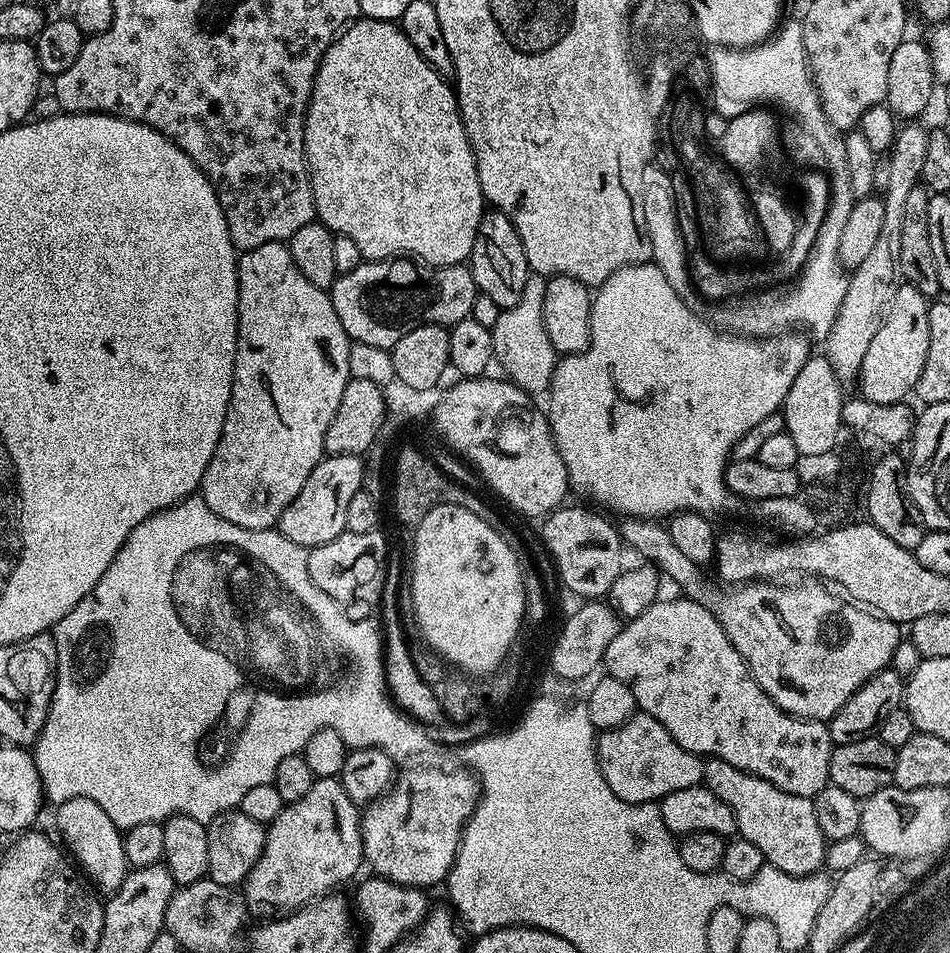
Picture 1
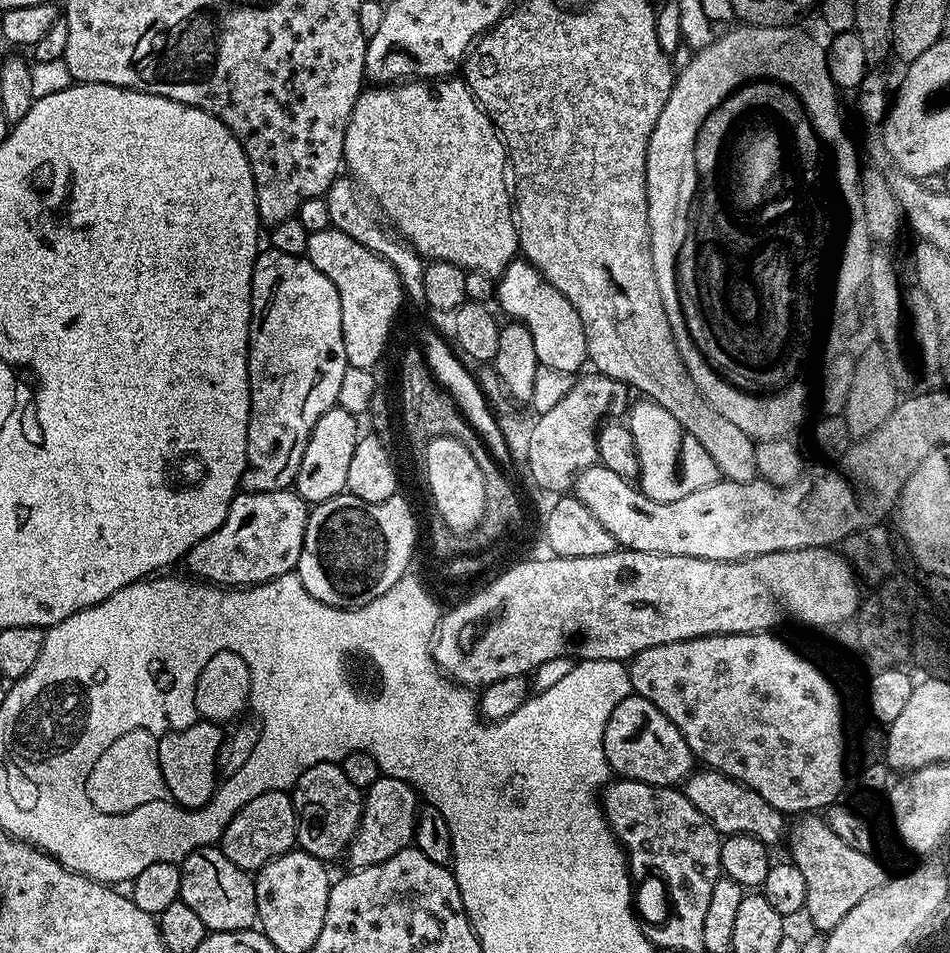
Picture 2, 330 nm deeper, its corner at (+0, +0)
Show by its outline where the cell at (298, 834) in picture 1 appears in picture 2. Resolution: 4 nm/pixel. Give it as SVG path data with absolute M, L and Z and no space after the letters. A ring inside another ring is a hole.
M382 774L363 793L363 797L360 828L346 849L346 857L353 869L374 866L378 862L386 862L386 858L394 858L394 854L413 843L416 835L418 794L406 782Z

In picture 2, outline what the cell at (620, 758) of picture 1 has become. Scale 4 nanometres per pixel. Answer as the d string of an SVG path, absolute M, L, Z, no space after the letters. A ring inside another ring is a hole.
M693 771L684 781L682 791L690 806L694 806L694 810L698 810L698 814L702 814L705 822L721 837L747 836L771 846L780 836L781 817L768 805L760 803L751 792L741 788L736 781L721 776L719 772Z

